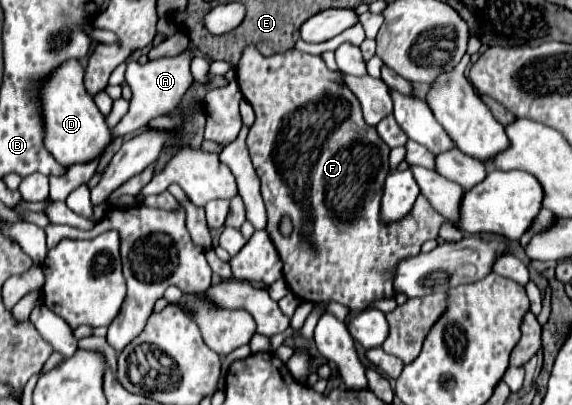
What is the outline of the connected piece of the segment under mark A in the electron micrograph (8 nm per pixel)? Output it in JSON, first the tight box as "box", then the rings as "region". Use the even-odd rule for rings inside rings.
{"box":[114,51,192,137],"region":[[[184,51],[178,57],[162,57],[162,59],[156,59],[156,61],[148,61],[144,65],[140,65],[138,61],[128,61],[126,83],[132,87],[130,111],[114,127],[114,137],[134,133],[136,129],[146,127],[150,119],[154,119],[158,115],[168,115],[180,105],[184,93],[192,85],[190,59],[192,59],[192,51]]]}

